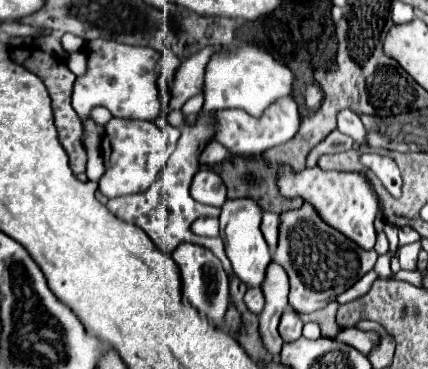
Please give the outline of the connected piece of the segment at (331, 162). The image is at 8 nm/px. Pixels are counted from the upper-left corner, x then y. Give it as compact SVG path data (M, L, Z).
M346 150L342 154L328 154L318 160L322 170L346 170L346 172L364 172L364 166L358 160L360 150Z

